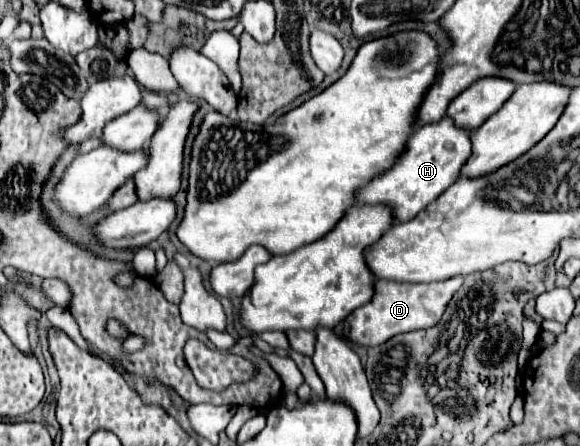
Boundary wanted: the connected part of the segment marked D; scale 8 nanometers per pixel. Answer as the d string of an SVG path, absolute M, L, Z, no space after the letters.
M454 276L442 282L430 282L430 284L410 284L410 282L394 282L394 280L378 280L376 282L376 294L374 298L356 308L350 318L346 318L346 332L348 338L356 344L382 344L390 340L396 334L412 332L412 330L422 330L436 326L452 300L454 292L462 286L464 278Z

